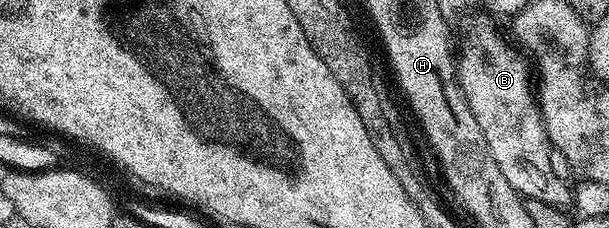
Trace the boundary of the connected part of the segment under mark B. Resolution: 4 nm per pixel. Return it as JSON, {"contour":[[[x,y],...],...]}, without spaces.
{"contour":[[[485,21],[471,26],[461,45],[459,41],[459,56],[455,61],[457,83],[468,98],[471,111],[489,141],[495,163],[499,163],[503,175],[507,175],[507,183],[511,183],[513,190],[525,199],[539,199],[543,203],[565,207],[568,201],[570,204],[574,200],[575,193],[572,188],[565,186],[564,179],[557,177],[553,170],[554,154],[545,130],[545,120],[541,117],[534,82],[529,82],[531,65],[528,60],[525,62],[521,58],[522,50],[517,49],[512,49],[501,38],[495,26]]]}

